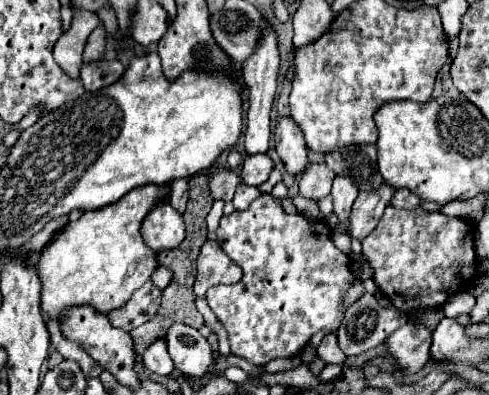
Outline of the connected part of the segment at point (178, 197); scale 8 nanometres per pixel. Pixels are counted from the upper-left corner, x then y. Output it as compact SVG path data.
M176 179L176 181L172 181L168 187L170 187L170 193L168 193L170 203L172 203L180 213L184 213L184 209L186 209L186 181L184 181L184 179Z

